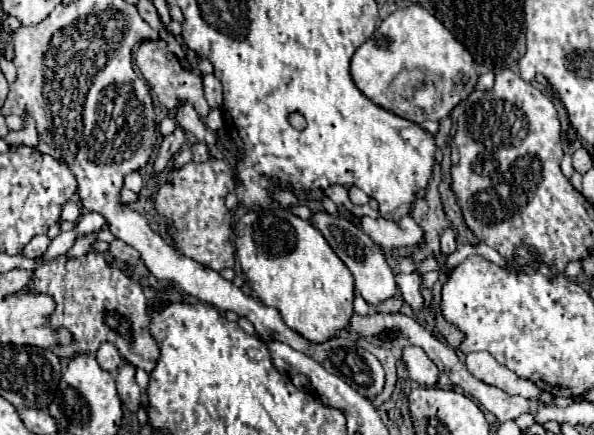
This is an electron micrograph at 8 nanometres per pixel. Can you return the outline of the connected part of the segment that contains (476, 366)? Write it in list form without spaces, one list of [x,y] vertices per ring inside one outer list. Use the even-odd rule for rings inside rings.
[[[470,352],[466,354],[466,368],[482,382],[496,386],[508,394],[518,394],[528,400],[536,400],[540,388],[534,382],[528,382],[516,376],[512,370],[496,362],[488,352]]]

